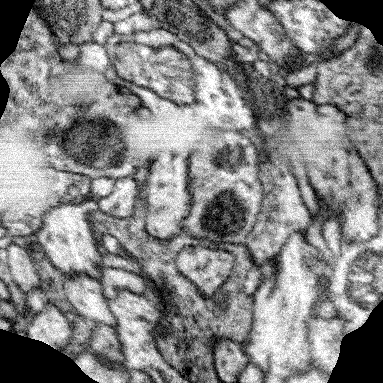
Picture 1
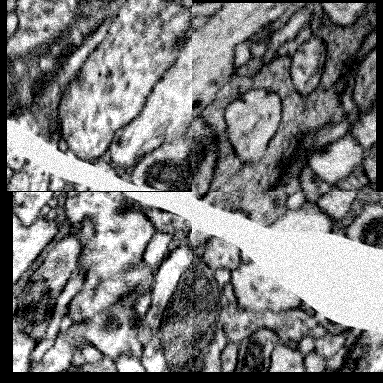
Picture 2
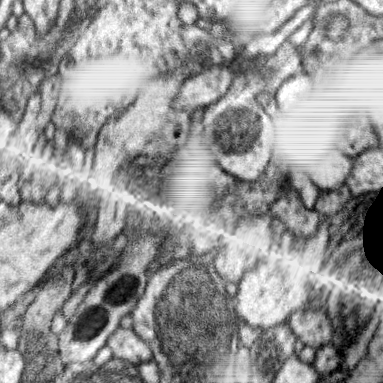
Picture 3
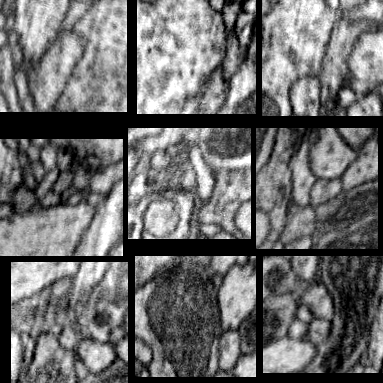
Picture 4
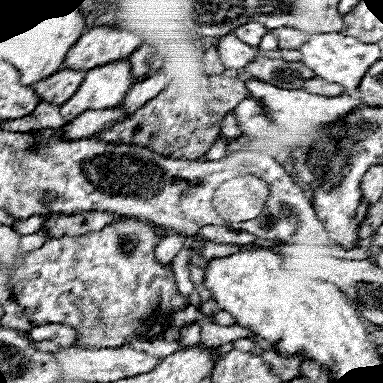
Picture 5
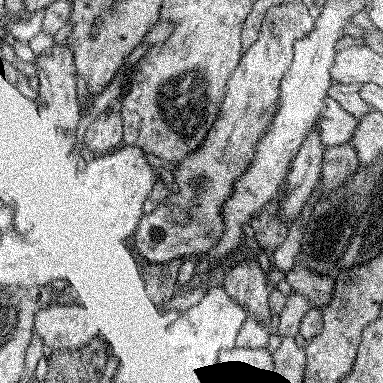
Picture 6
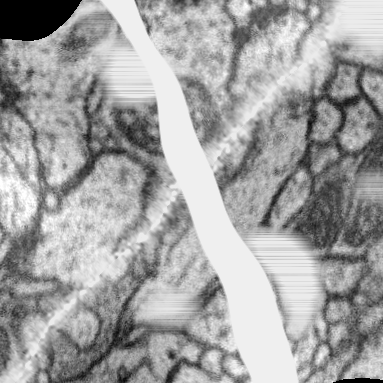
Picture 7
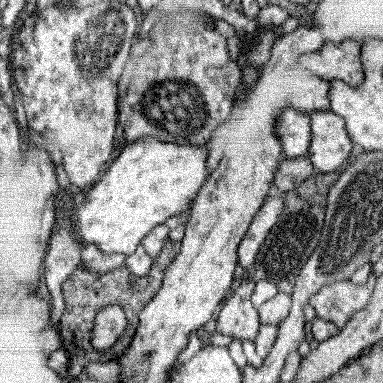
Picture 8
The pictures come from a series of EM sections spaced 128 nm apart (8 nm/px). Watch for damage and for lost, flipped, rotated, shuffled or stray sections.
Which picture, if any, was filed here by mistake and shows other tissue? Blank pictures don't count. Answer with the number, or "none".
none

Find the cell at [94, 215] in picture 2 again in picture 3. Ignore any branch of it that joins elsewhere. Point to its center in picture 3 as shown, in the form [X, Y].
[128, 346]

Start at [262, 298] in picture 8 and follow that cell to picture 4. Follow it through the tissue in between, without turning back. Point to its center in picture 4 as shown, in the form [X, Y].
[303, 180]

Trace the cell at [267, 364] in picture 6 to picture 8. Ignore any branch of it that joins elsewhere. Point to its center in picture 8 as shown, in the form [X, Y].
[209, 379]

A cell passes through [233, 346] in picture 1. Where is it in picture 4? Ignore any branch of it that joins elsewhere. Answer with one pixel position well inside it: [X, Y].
[305, 95]

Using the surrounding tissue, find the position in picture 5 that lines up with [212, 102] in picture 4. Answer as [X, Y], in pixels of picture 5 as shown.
[116, 220]

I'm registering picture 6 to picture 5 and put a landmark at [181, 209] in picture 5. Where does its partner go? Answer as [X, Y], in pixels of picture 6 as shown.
[185, 172]

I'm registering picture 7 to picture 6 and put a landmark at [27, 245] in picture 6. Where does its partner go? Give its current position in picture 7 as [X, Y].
[30, 244]

